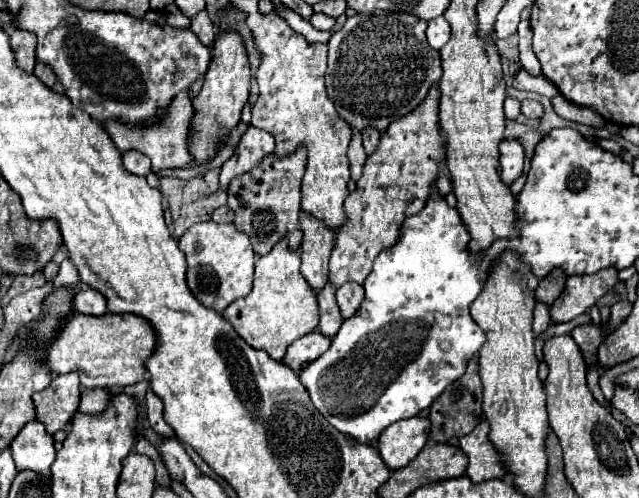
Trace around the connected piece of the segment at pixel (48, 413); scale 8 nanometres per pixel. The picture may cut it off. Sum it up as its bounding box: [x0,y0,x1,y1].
[34,374,80,434]

